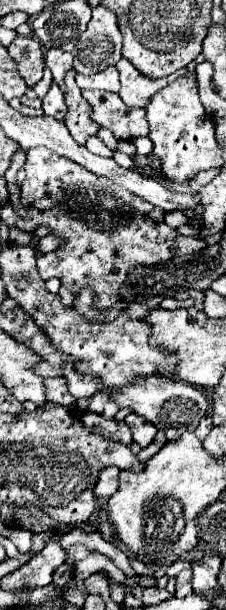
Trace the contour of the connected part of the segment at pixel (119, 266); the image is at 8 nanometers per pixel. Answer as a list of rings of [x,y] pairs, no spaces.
[[[27,149],[27,163],[23,169],[27,177],[19,183],[21,203],[31,213],[29,217],[17,217],[17,229],[35,231],[37,227],[47,225],[61,241],[59,249],[37,255],[41,279],[59,277],[75,295],[79,295],[85,285],[91,285],[99,299],[93,303],[95,309],[109,309],[119,301],[125,273],[135,265],[155,265],[207,247],[203,239],[179,235],[163,221],[155,221],[147,215],[129,217],[123,211],[121,199],[109,195],[109,181],[105,177],[93,175],[83,169],[83,165],[51,153],[51,149]]]

